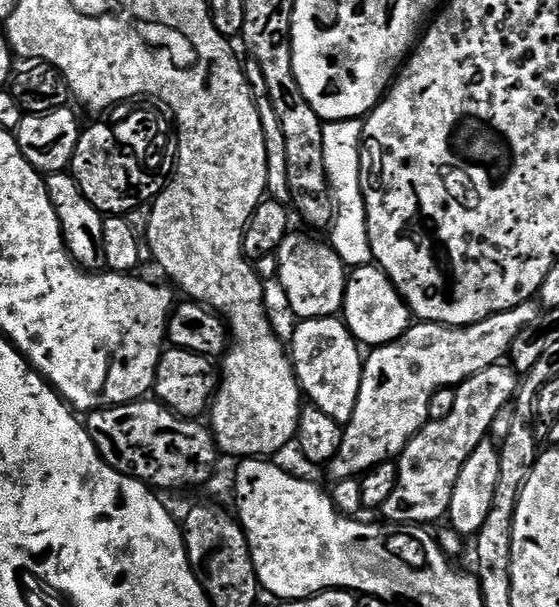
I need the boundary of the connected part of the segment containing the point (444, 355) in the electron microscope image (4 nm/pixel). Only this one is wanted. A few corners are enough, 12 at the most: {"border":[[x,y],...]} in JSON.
{"border":[[542,308],[417,321],[363,359],[330,480],[396,460],[431,397],[502,362]]}

